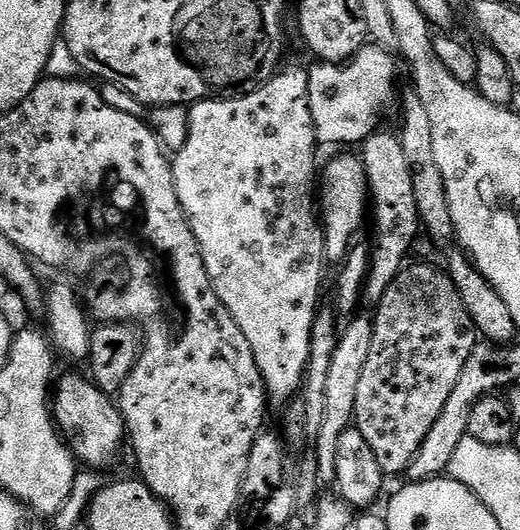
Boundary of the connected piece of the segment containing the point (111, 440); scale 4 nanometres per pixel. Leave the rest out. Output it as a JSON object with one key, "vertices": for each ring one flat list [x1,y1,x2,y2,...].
{"vertices":[[70,373,67,377,57,378,56,388,52,393,52,412,65,440,74,450,75,458,83,466,91,465,94,469,106,469,117,459,118,452,122,449,122,440,127,440,126,421,115,398,100,391,94,386,93,380,83,377]]}

